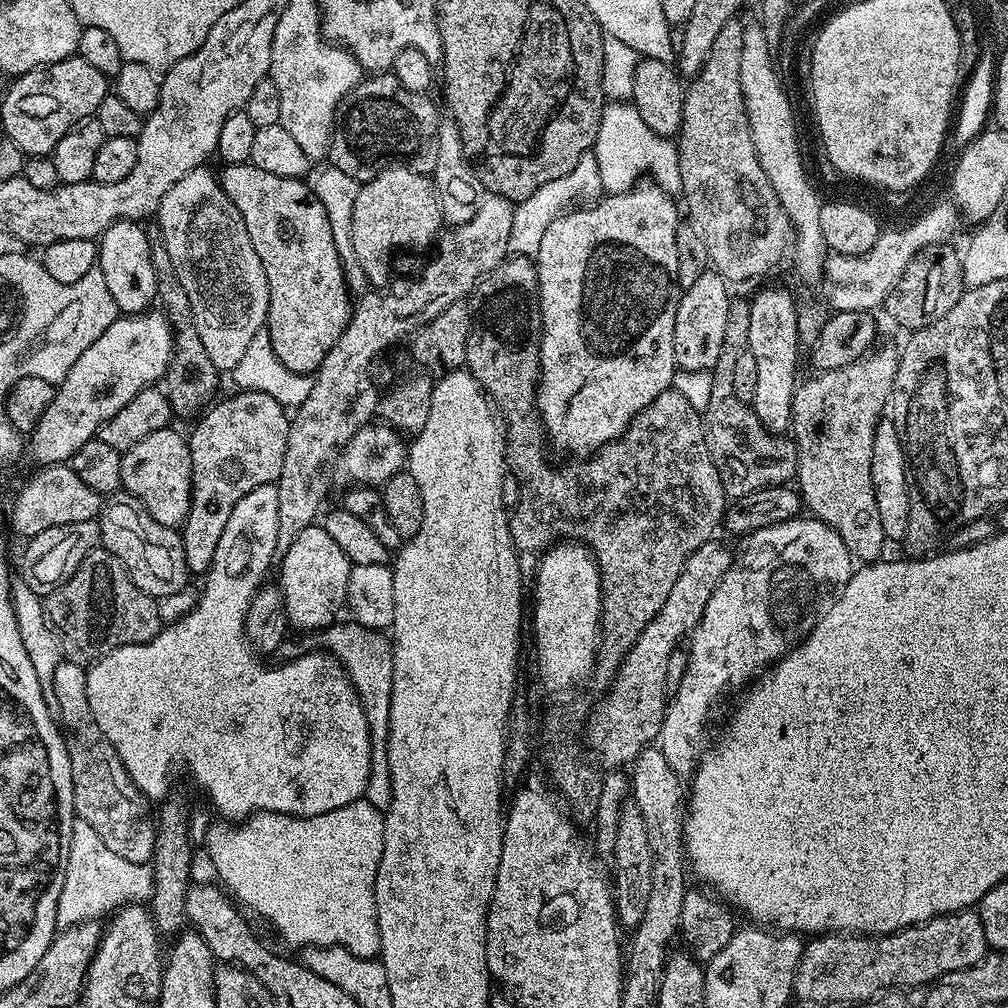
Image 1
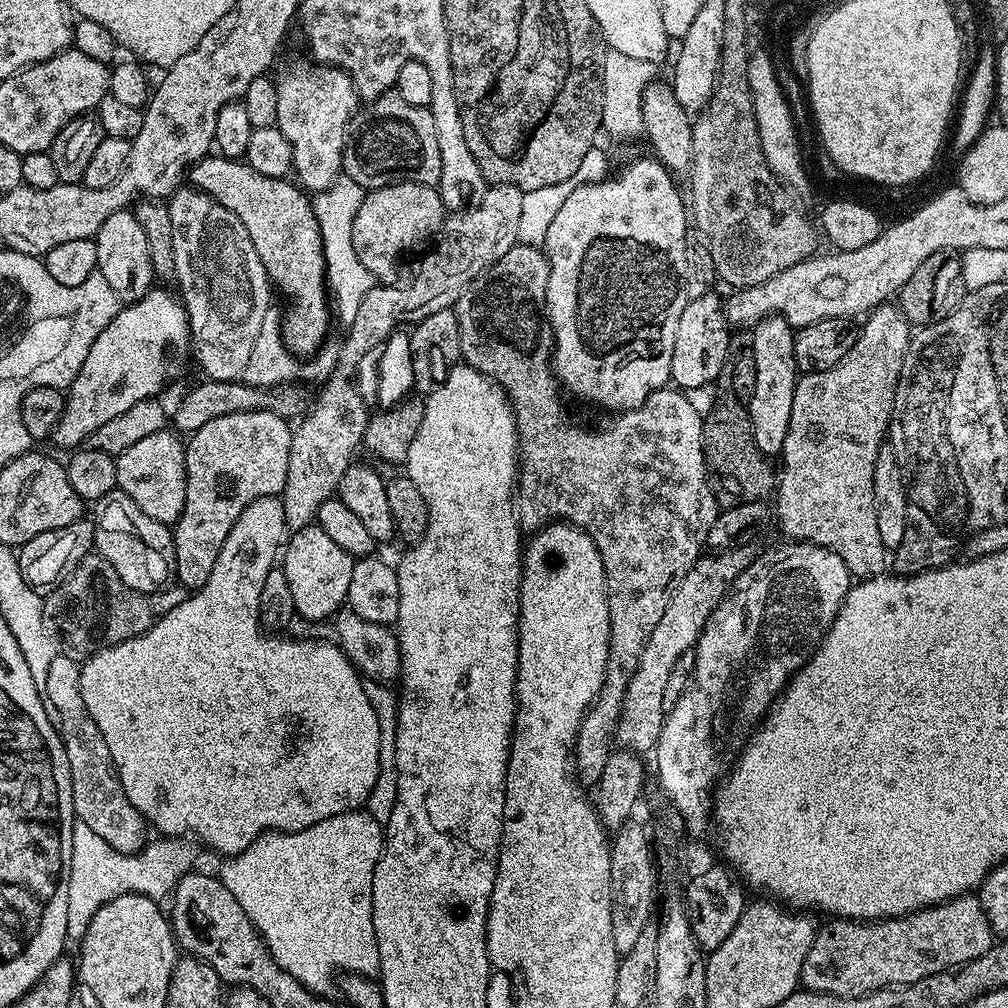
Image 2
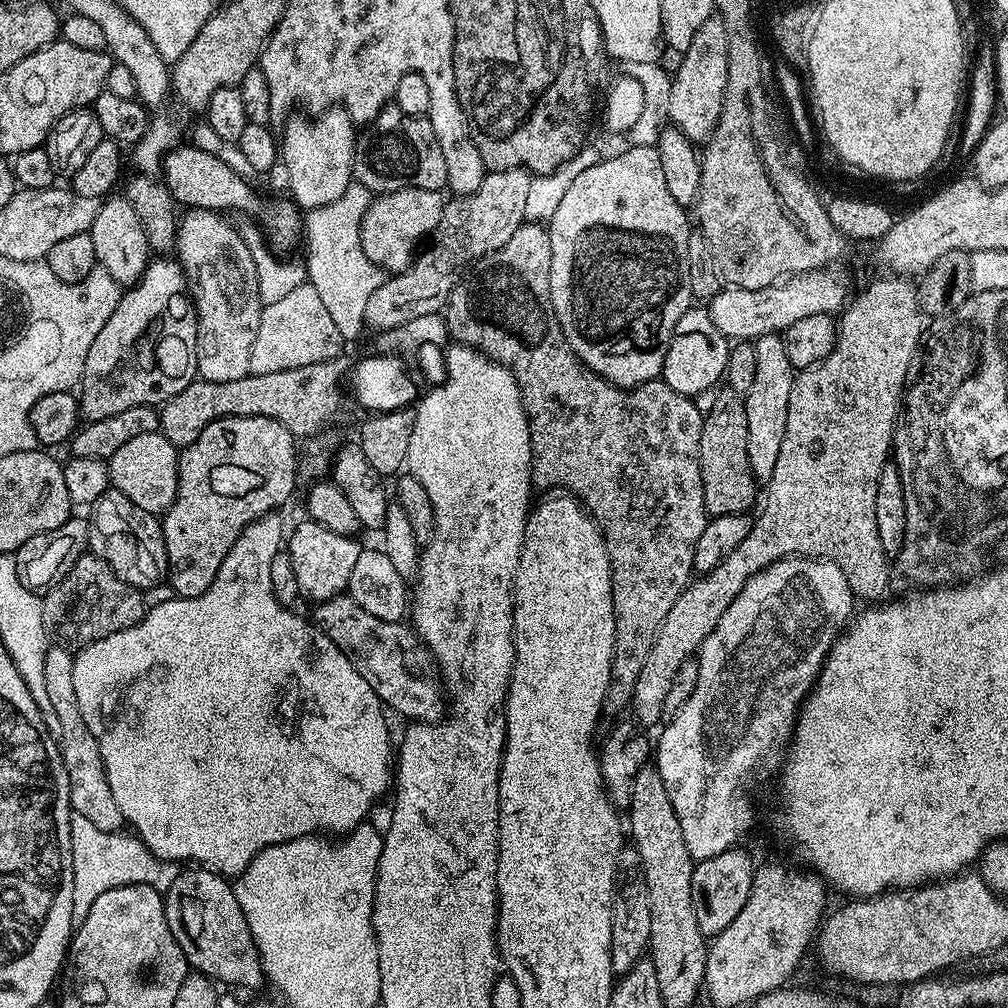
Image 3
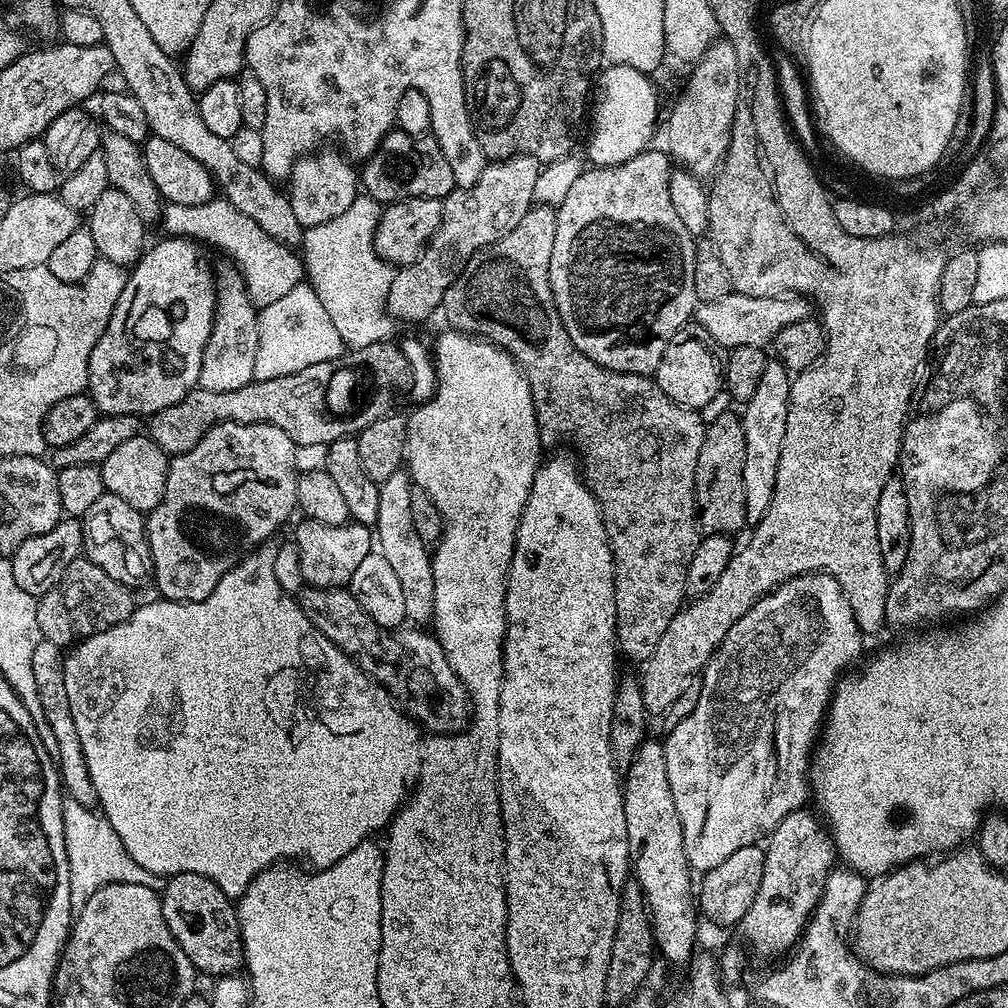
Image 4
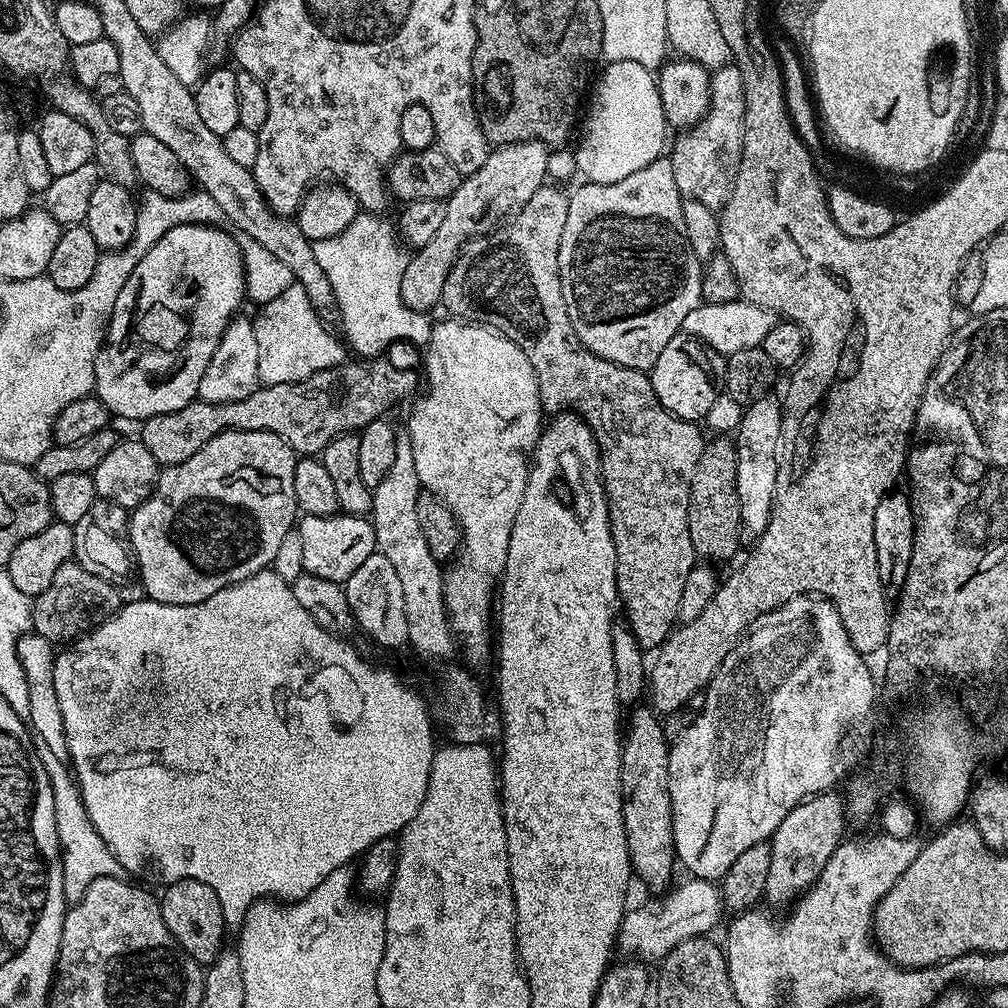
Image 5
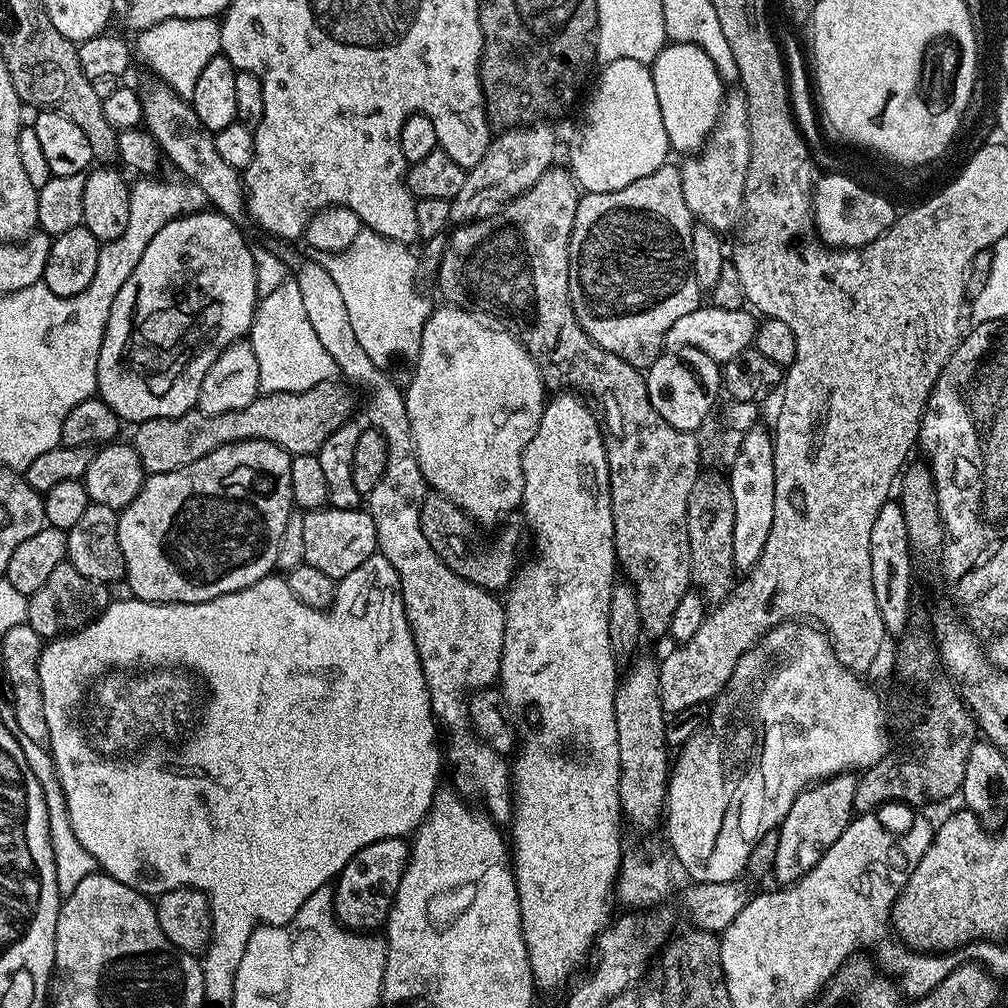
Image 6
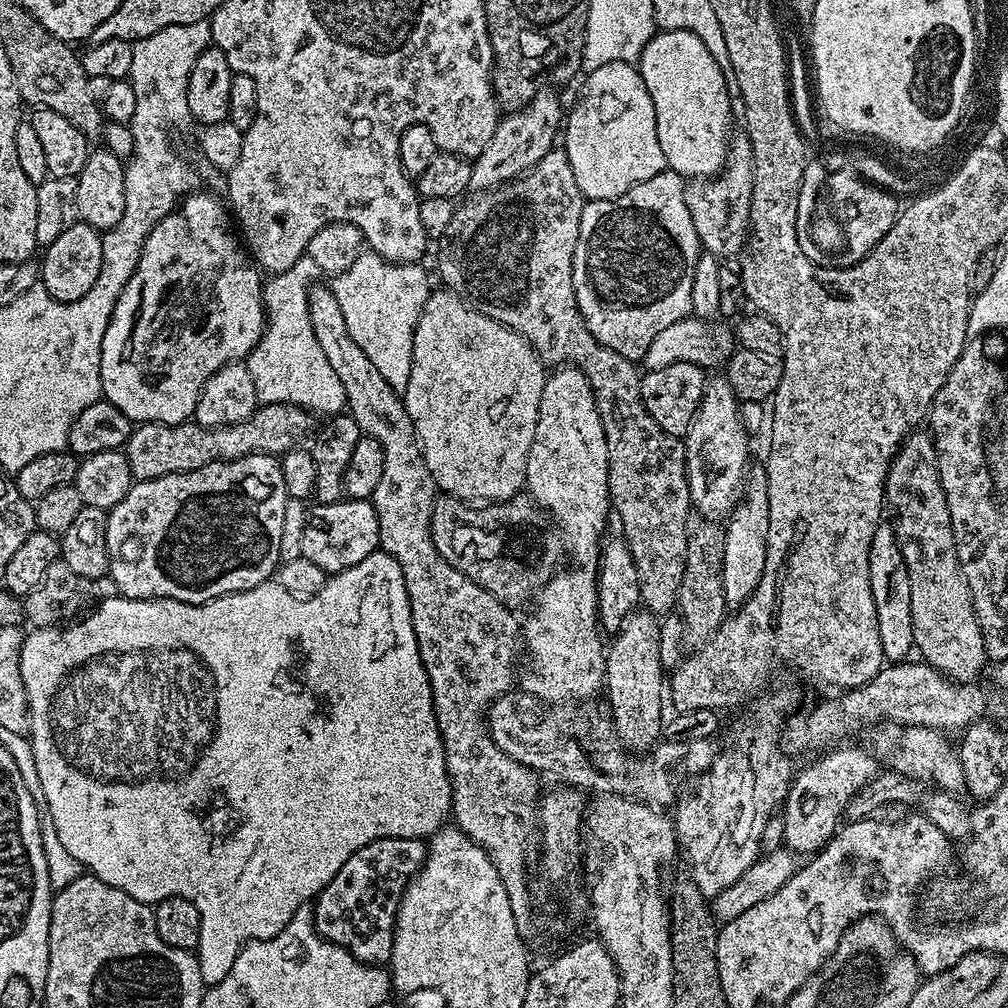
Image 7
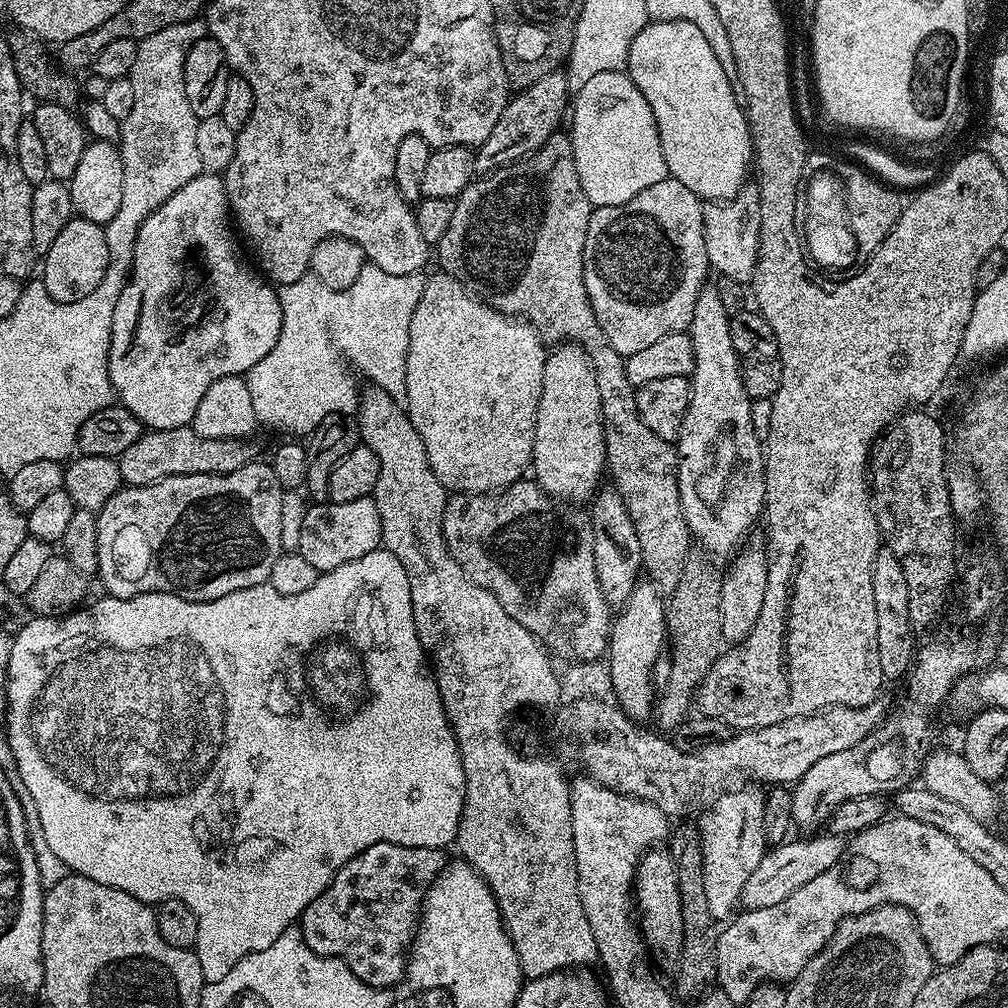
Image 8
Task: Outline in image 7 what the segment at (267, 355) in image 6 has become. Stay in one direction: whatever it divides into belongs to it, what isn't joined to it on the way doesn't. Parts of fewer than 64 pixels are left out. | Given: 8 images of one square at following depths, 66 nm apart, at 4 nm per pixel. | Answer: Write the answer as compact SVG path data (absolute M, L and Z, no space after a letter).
M310 322L272 324L272 328L265 328L246 363L250 378L254 378L256 399L261 405L293 404L307 408L312 414L340 414L345 411L342 382L338 382L338 374L334 374L334 369L330 367Z

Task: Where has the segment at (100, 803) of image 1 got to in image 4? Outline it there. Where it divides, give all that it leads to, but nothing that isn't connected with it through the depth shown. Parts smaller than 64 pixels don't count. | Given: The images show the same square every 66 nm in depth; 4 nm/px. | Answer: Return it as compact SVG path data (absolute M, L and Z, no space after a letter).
M41 639L34 650L34 680L38 682L38 694L44 707L43 719L52 727L52 736L56 739L54 756L60 769L60 781L65 793L82 806L92 808L97 803L94 782L90 782L90 770L82 752L82 742L78 742L78 730L74 730L74 718L70 714L70 702L66 698L64 685L65 653L54 642Z

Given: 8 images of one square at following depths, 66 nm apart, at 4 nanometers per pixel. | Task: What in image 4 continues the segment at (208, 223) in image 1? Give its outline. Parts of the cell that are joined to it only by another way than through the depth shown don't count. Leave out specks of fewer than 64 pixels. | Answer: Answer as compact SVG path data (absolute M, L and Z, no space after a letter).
M227 262L214 272L216 281L216 313L212 323L212 333L206 342L206 350L202 354L202 370L200 371L199 387L206 390L239 390L253 379L254 358L258 351L257 305L252 304L247 293L244 275L235 263Z

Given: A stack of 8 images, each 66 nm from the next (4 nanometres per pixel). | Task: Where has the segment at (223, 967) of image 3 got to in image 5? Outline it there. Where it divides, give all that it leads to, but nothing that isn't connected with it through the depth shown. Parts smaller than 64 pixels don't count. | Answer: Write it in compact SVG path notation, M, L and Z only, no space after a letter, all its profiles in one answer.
M180 880L176 884L169 884L163 889L164 896L159 897L162 910L162 922L170 930L170 934L200 965L213 964L219 958L224 944L224 915L222 906L218 902L218 894L210 890L206 882L197 880Z

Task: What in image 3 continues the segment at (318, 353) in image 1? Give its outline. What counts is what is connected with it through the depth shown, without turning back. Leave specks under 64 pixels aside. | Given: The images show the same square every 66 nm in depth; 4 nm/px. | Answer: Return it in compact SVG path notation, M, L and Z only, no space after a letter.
M177 146L171 148L167 154L164 155L164 163L162 165L162 179L164 185L170 190L170 194L176 199L177 205L183 206L185 209L191 210L193 208L207 208L209 210L225 210L224 208L233 208L236 212L244 212L240 214L247 214L254 218L256 224L263 229L263 234L267 240L268 247L273 253L288 254L296 243L298 245L302 240L302 212L297 208L291 199L272 200L269 204L263 204L262 201L256 197L256 192L251 188L249 181L243 176L234 174L234 170L230 170L230 166L226 166L226 162L222 162L220 158L214 154L206 154L201 148L195 146Z

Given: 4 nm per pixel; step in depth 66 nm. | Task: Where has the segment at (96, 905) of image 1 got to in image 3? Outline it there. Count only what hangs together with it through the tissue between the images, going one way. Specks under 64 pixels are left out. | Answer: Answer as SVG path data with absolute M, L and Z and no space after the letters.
M73 815L70 822L70 846L72 847L72 861L74 862L73 925L81 924L84 921L86 914L90 914L90 906L94 906L96 899L102 894L106 894L106 890L114 890L118 886L145 884L164 894L167 893L170 882L174 882L174 878L182 871L179 863L171 860L160 860L135 835L124 835L123 831L107 832L106 830L98 830L98 826L94 826L87 818Z

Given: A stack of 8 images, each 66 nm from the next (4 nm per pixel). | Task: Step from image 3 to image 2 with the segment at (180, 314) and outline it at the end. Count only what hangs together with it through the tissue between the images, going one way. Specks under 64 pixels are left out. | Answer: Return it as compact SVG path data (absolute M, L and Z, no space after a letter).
M153 287L141 300L125 303L120 313L94 338L82 370L66 389L64 413L51 439L60 448L75 450L91 441L94 430L130 410L134 402L159 397L164 384L180 372L184 359L190 356L188 311L175 295L163 292L163 287Z

